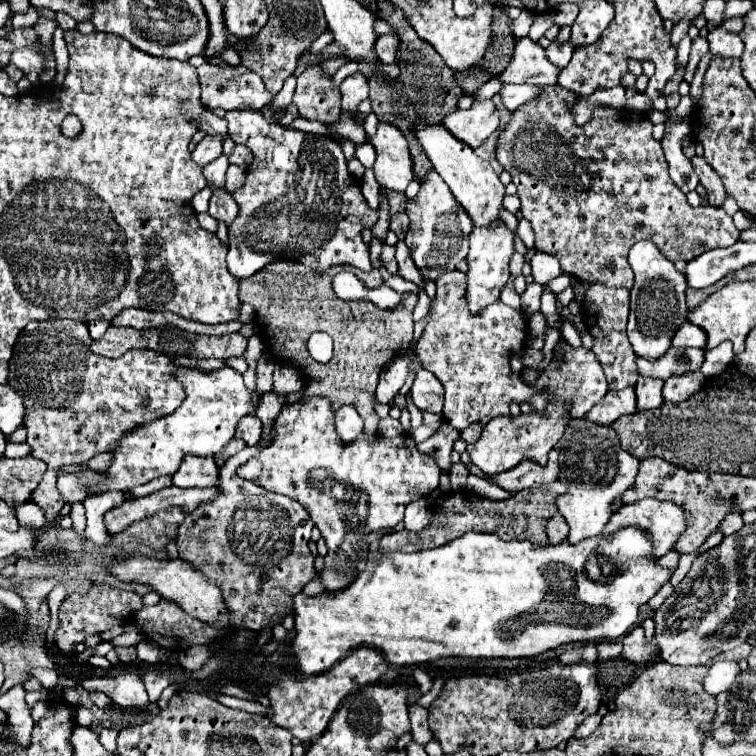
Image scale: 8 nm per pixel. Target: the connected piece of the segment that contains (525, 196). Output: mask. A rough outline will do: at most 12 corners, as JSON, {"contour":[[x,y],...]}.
{"contour":[[547,85],[497,139],[537,251],[633,287],[671,261],[729,247],[691,207],[647,115]]}

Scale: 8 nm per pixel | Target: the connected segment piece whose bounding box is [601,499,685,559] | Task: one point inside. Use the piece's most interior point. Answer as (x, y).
(663, 521)

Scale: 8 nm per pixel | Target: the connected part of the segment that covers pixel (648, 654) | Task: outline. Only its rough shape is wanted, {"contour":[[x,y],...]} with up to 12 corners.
{"contour":[[643,627],[623,637],[623,657],[643,665],[659,655],[655,645],[643,643]]}

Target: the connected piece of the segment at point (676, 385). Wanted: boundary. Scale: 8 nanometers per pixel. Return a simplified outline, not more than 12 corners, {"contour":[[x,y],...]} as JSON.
{"contour":[[701,371],[669,377],[663,401],[683,403],[697,393],[705,377]]}

